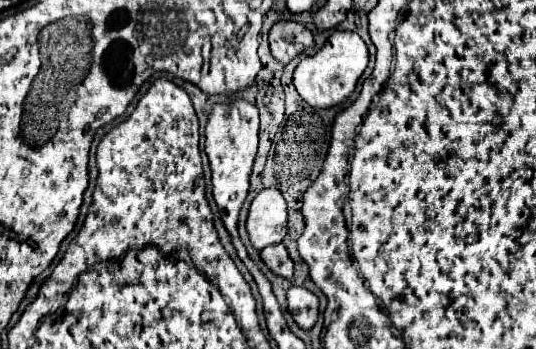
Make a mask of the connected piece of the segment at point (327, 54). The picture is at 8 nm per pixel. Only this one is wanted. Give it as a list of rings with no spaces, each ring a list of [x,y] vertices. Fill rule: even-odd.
[[[334,31],[332,37],[316,55],[306,57],[298,63],[294,71],[294,87],[300,93],[300,97],[314,109],[328,109],[328,107],[340,105],[356,89],[358,79],[368,67],[368,59],[370,59],[368,45],[362,41],[358,33]]]

